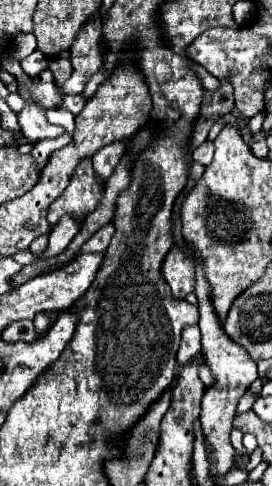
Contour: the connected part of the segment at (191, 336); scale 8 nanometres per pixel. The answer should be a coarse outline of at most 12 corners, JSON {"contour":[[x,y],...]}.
{"contour":[[198,326],[182,330],[182,344],[176,354],[180,366],[200,354]]}

